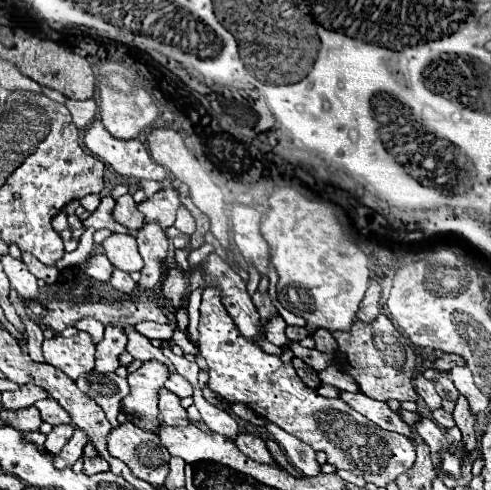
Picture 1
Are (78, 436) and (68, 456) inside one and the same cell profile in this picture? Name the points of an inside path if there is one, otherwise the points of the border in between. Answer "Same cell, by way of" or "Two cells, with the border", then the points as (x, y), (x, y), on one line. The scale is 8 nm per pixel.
Same cell, by way of (71, 457)

